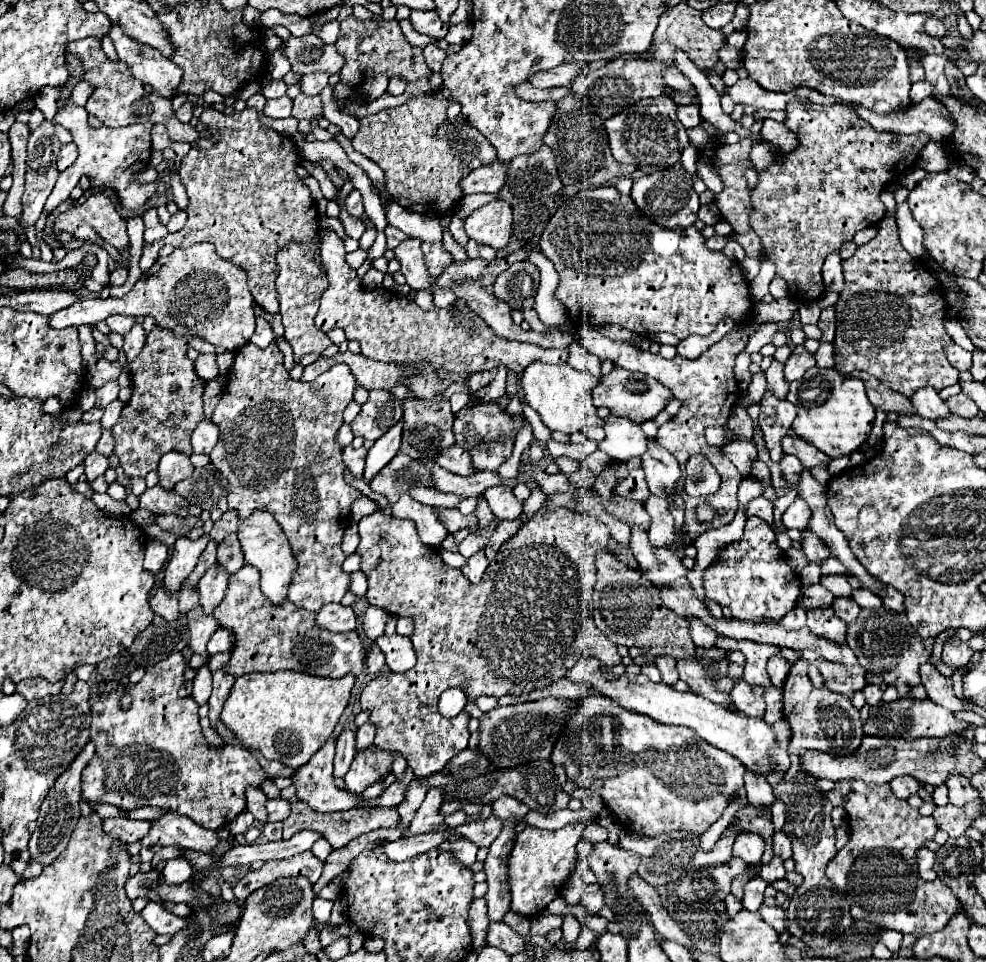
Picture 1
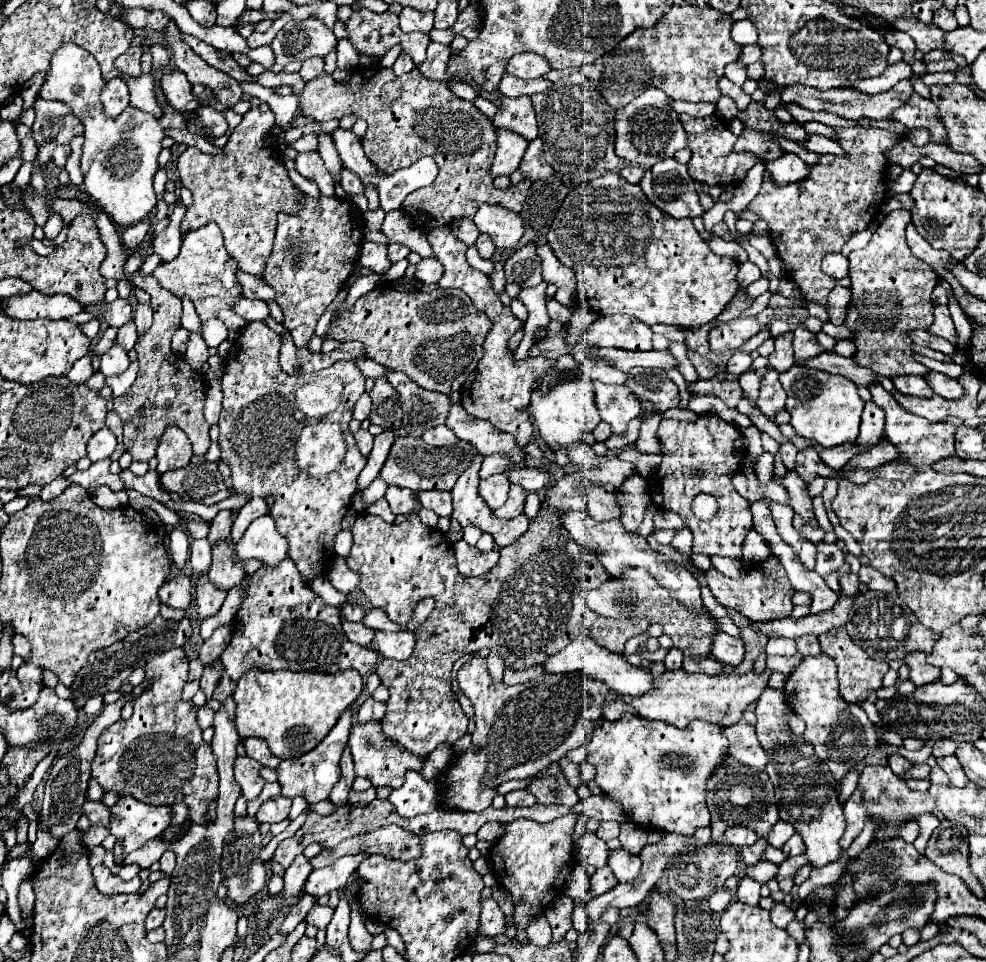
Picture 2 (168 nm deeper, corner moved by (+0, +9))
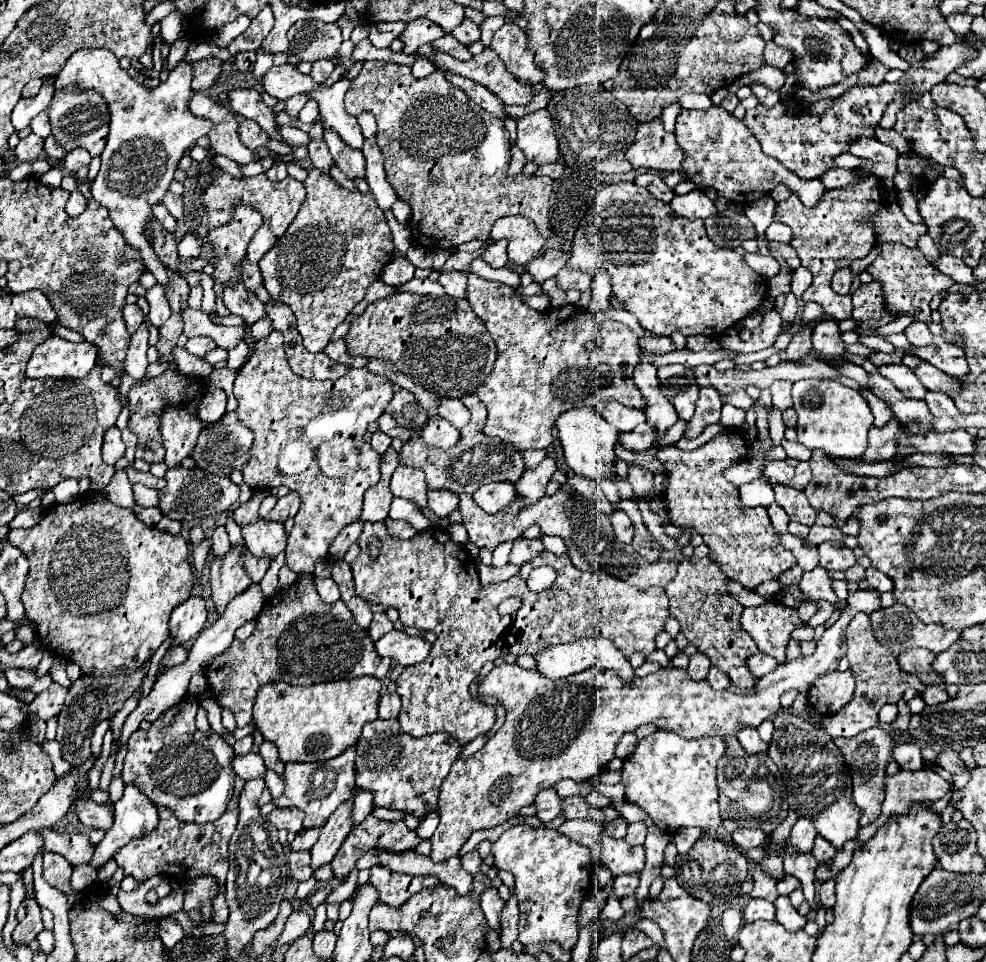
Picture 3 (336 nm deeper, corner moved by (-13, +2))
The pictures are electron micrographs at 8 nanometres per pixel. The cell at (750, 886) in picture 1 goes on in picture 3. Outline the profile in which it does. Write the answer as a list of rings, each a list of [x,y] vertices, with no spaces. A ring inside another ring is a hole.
[[[750,898],[746,908],[744,908],[744,920],[754,922],[754,920],[774,920],[776,918],[776,908],[772,902],[762,900],[762,898]]]

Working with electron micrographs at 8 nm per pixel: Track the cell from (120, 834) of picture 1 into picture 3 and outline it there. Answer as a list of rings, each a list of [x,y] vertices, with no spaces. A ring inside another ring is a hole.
[[[78,800],[76,802],[76,816],[84,826],[110,830],[114,822],[114,812],[108,804],[96,804],[94,800]]]

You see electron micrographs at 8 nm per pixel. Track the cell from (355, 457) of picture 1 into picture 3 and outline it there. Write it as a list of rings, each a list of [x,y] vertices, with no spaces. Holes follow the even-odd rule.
[[[376,430],[376,432],[372,434],[372,442],[370,442],[370,444],[372,444],[372,448],[374,448],[378,454],[384,454],[386,448],[392,444],[392,438],[390,438],[388,434]]]

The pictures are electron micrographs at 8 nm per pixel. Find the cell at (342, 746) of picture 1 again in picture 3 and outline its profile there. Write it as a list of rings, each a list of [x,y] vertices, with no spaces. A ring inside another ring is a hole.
[[[352,800],[342,804],[330,816],[326,826],[322,826],[320,840],[316,842],[316,846],[310,852],[312,854],[312,868],[318,868],[320,864],[332,862],[334,854],[342,846],[342,840],[346,840],[346,836],[350,832],[350,824],[352,824]]]

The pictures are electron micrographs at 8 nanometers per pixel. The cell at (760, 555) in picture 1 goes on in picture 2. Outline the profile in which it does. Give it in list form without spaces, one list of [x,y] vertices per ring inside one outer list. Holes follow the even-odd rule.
[[[769,555],[765,561],[757,563],[755,569],[759,573],[745,573],[739,579],[731,579],[731,577],[721,575],[717,569],[709,569],[705,579],[707,579],[707,585],[713,593],[713,597],[723,607],[737,609],[739,613],[749,617],[749,621],[771,621],[771,619],[779,619],[779,617],[789,617],[793,611],[791,597],[793,597],[795,589],[789,585],[787,573],[781,567],[781,563],[777,561],[777,557]]]

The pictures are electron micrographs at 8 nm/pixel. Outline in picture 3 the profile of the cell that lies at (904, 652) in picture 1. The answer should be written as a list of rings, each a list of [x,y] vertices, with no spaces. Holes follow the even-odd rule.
[[[894,604],[890,608],[880,608],[880,610],[870,614],[870,620],[872,620],[872,630],[874,630],[876,640],[882,646],[890,648],[894,652],[894,656],[898,656],[902,650],[914,648],[914,646],[922,646],[922,648],[928,648],[934,654],[938,654],[960,638],[960,632],[946,630],[946,628],[942,628],[942,624],[924,624],[924,622],[920,622],[914,616],[914,612],[904,608],[904,604]]]

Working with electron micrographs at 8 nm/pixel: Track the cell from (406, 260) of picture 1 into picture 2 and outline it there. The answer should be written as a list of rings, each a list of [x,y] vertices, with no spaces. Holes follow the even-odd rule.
[[[423,257],[417,263],[417,271],[415,271],[415,279],[423,281],[423,283],[437,283],[439,277],[443,275],[443,265],[435,259],[435,257]]]

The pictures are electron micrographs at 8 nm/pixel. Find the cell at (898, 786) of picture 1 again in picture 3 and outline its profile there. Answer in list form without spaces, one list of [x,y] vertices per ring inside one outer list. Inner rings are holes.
[[[902,742],[902,744],[896,744],[894,746],[894,752],[892,752],[892,758],[904,770],[916,772],[916,770],[922,770],[924,768],[924,762],[922,762],[922,756],[920,756],[920,744],[918,742]]]

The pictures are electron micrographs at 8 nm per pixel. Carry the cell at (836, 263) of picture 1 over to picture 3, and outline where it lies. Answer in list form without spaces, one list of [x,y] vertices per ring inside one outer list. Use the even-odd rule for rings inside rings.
[[[848,268],[838,270],[834,274],[834,278],[832,278],[832,290],[838,292],[838,294],[848,294],[850,284],[852,284],[852,276],[850,276],[850,270]]]

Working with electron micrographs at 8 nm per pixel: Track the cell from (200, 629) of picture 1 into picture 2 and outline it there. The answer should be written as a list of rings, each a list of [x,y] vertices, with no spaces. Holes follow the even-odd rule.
[[[203,575],[197,581],[197,591],[195,591],[195,611],[197,611],[199,619],[217,615],[225,597],[227,597],[227,591],[215,589],[213,583],[207,579],[207,575]]]

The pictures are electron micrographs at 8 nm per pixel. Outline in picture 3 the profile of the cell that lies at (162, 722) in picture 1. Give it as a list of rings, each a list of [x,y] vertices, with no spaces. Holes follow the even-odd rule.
[[[184,696],[174,708],[166,710],[156,722],[152,722],[150,730],[136,730],[128,740],[128,754],[122,768],[122,780],[134,784],[142,794],[146,794],[156,806],[170,808],[178,820],[182,822],[196,822],[196,824],[210,824],[218,820],[230,798],[234,788],[234,770],[230,766],[234,750],[226,740],[216,732],[200,732],[194,724],[198,710],[198,696]]]

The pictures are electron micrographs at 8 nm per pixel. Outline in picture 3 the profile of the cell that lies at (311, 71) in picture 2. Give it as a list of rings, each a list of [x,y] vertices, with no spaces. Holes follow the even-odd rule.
[[[318,60],[318,62],[312,64],[310,76],[314,78],[314,82],[324,82],[332,74],[332,70],[334,70],[332,60]]]

